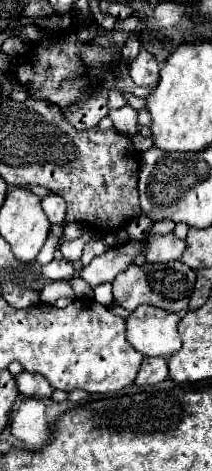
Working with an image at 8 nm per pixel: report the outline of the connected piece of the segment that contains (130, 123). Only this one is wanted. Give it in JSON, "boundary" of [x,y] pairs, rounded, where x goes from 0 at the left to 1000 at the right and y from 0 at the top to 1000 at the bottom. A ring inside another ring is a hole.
{"boundary":[[[590,223],[571,231],[524,231],[514,248],[524,248],[542,274],[571,278],[571,282],[590,282],[590,287],[608,287],[608,291],[627,291],[656,278],[646,236],[627,227],[608,227],[608,223]]]}

